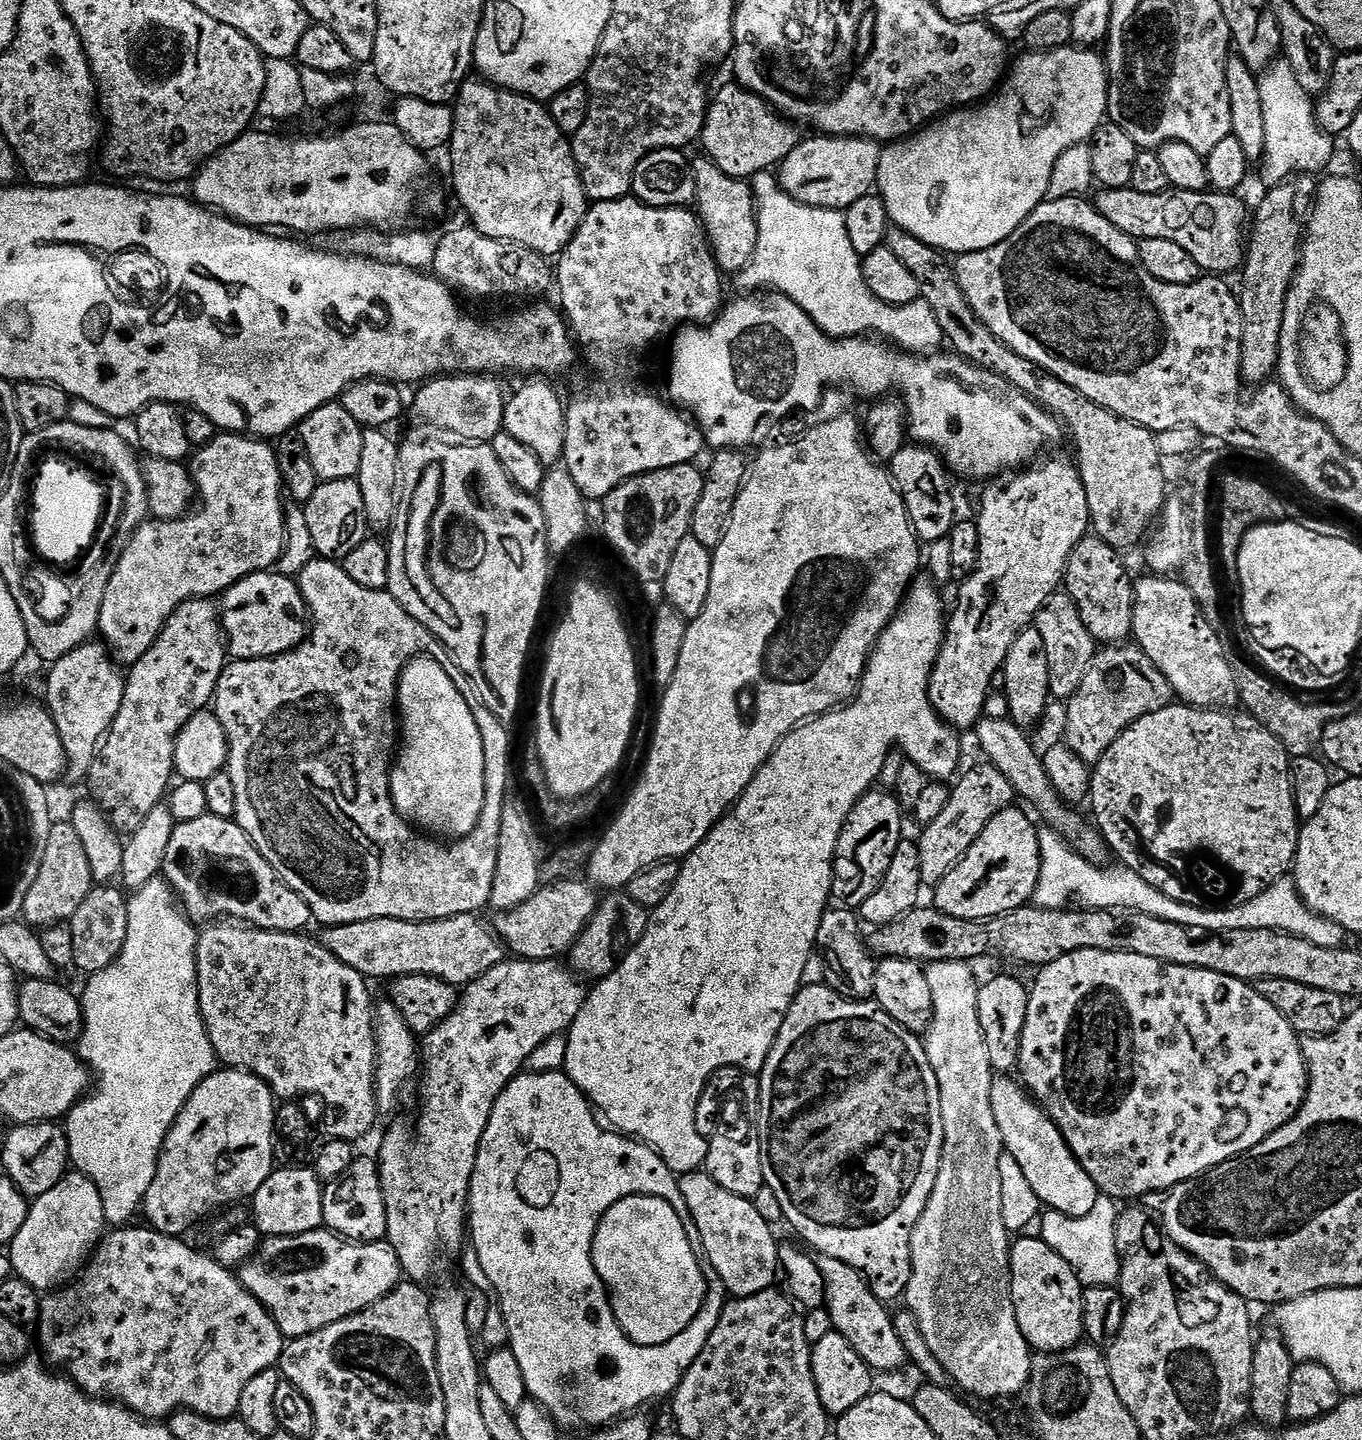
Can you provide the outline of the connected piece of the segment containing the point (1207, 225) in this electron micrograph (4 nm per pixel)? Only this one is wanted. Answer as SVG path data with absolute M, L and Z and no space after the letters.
M1101 187L1100 193L1094 197L1094 203L1098 214L1102 214L1102 218L1106 218L1106 222L1110 222L1113 226L1118 226L1118 230L1122 230L1122 234L1131 236L1133 240L1139 242L1146 238L1166 238L1170 242L1178 242L1178 246L1182 246L1182 250L1186 250L1186 254L1190 254L1190 258L1194 258L1194 262L1198 262L1201 273L1215 274L1221 278L1227 277L1227 272L1239 273L1244 266L1244 257L1246 255L1246 233L1250 228L1250 208L1247 208L1242 201L1239 200L1239 195L1230 192L1217 192L1209 190L1206 192L1195 192L1194 190L1169 190L1162 194L1138 194L1138 190L1132 187L1127 188L1106 188Z

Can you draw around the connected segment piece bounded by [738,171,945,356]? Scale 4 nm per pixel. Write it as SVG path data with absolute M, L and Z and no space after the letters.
M771 171L760 172L752 177L750 183L752 197L756 199L758 242L752 261L738 273L738 280L744 290L771 290L790 298L834 340L864 338L871 334L881 341L891 342L897 349L908 354L927 356L941 351L940 344L945 343L942 326L938 326L938 318L934 318L934 310L930 310L925 300L919 299L909 304L887 304L865 286L862 258L856 253L854 246L850 246L843 211L794 202L782 190L779 179Z

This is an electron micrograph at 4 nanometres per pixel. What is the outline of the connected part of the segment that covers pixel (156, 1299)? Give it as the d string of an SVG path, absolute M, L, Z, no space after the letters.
M120 1226L109 1231L104 1239L100 1241L92 1259L81 1271L75 1280L67 1283L62 1288L55 1289L41 1299L40 1319L40 1348L43 1359L53 1369L59 1370L68 1379L93 1398L107 1398L109 1401L122 1404L135 1412L137 1416L149 1421L160 1422L172 1415L177 1410L185 1412L197 1412L211 1420L230 1420L240 1411L242 1402L242 1389L246 1387L253 1378L258 1378L262 1370L270 1370L277 1367L280 1355L284 1353L286 1337L280 1333L274 1318L250 1294L240 1285L240 1277L235 1271L213 1260L207 1251L199 1252L187 1244L187 1239L179 1236L167 1236L156 1231L151 1226L136 1228L137 1226Z

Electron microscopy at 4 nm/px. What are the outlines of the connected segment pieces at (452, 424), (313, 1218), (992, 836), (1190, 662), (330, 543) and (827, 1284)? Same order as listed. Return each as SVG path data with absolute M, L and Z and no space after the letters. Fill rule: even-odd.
M440 374L415 389L416 397L411 397L410 412L420 420L425 420L432 428L440 432L449 432L449 437L470 444L486 444L492 441L504 426L504 405L506 391L492 374Z
M277 1167L250 1197L250 1216L261 1237L297 1236L317 1231L324 1224L324 1190L325 1185L316 1177L315 1167Z
M1019 806L994 814L994 818L986 822L986 830L978 834L978 842L974 842L974 846L970 846L970 850L957 862L954 870L950 870L950 874L946 874L946 878L942 878L942 882L935 885L934 907L939 912L945 912L963 920L985 920L1025 907L1035 897L1038 886L1040 833L1041 829L1032 825L1031 818Z
M1147 574L1135 581L1136 601L1134 602L1134 622L1132 636L1134 642L1166 674L1166 682L1170 682L1175 699L1181 704L1189 704L1191 708L1214 708L1232 710L1240 704L1240 691L1236 681L1236 672L1232 669L1230 652L1224 649L1221 633L1210 626L1208 617L1202 614L1196 596L1184 585L1183 579L1169 578L1164 574Z
M355 480L321 482L318 490L314 490L314 498L310 498L302 509L317 557L343 562L350 550L362 546L362 542L369 539L370 525L366 502L362 502L362 490Z
M817 1255L815 1261L824 1283L823 1303L832 1319L833 1329L840 1332L842 1338L854 1346L854 1350L858 1350L873 1373L896 1372L903 1364L907 1365L906 1350L902 1350L902 1342L898 1342L898 1334L894 1334L892 1329L893 1313L884 1309L887 1308L885 1301L872 1293L872 1286L866 1277L846 1262L838 1262L838 1258Z

